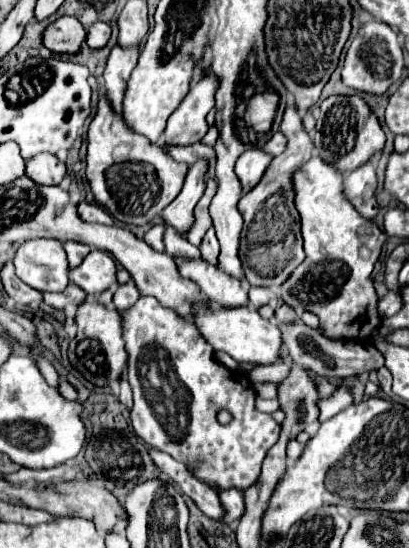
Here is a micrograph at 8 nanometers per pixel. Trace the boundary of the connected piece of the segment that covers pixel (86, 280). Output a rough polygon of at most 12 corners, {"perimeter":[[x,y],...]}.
{"perimeter":[[92,249],[68,277],[86,293],[116,283],[110,253]]}

